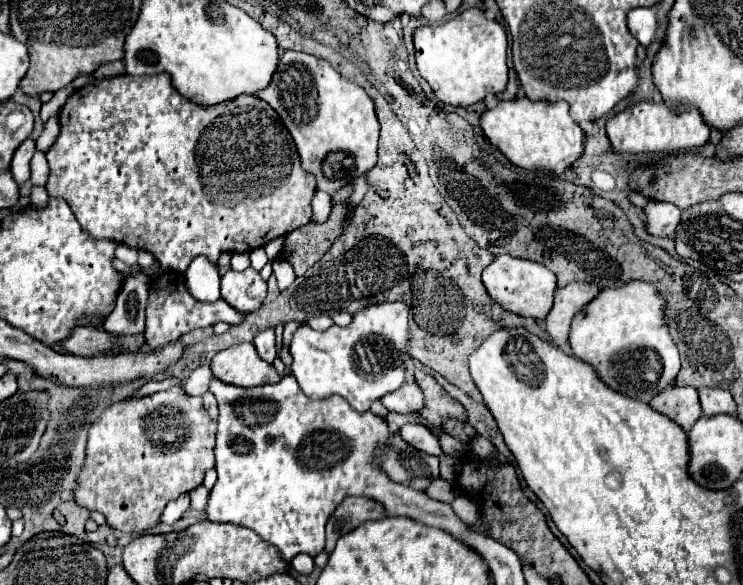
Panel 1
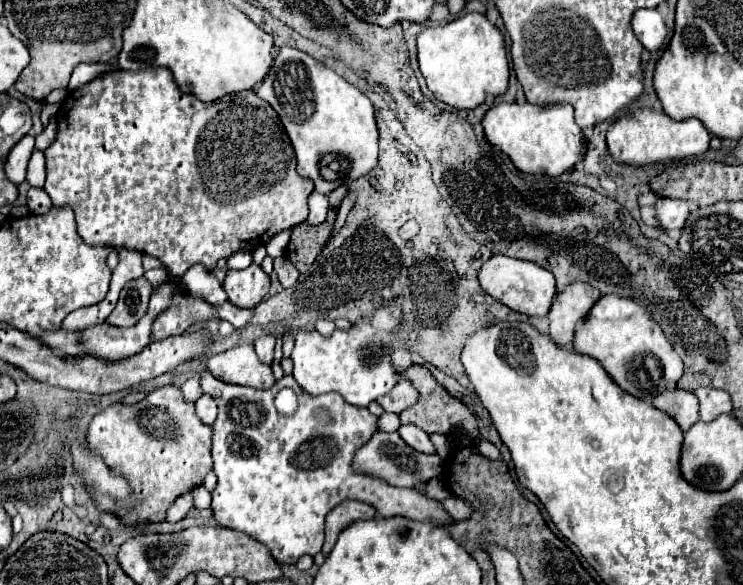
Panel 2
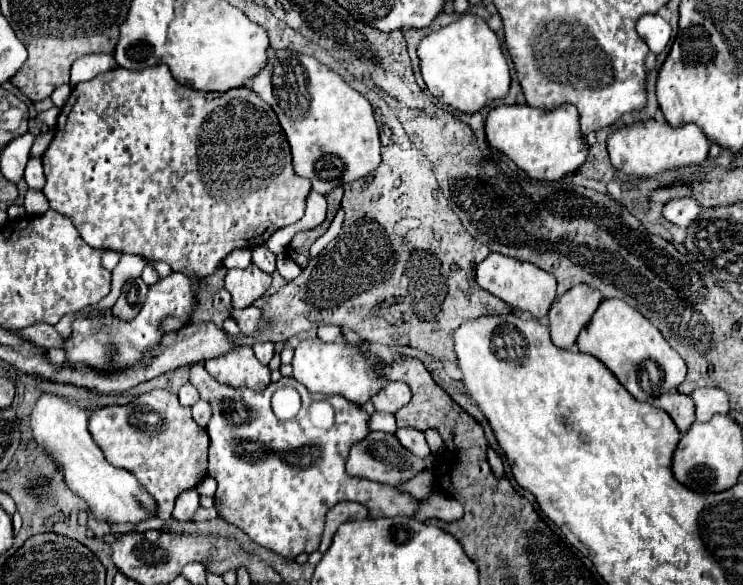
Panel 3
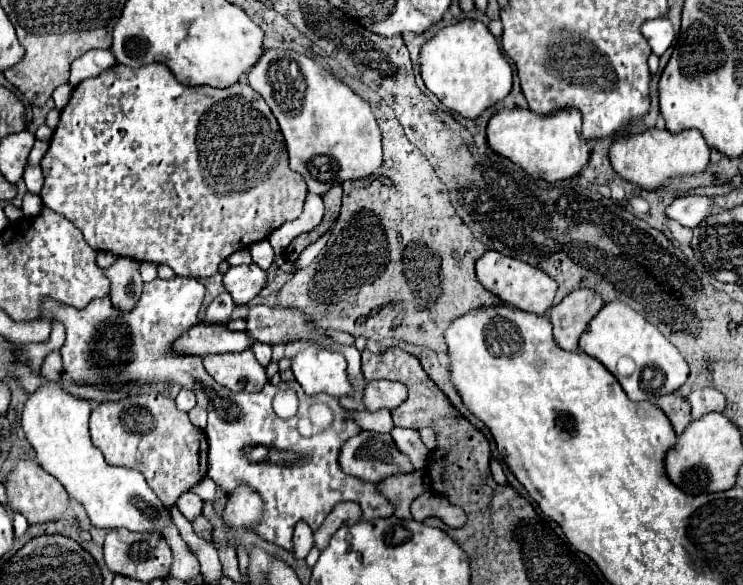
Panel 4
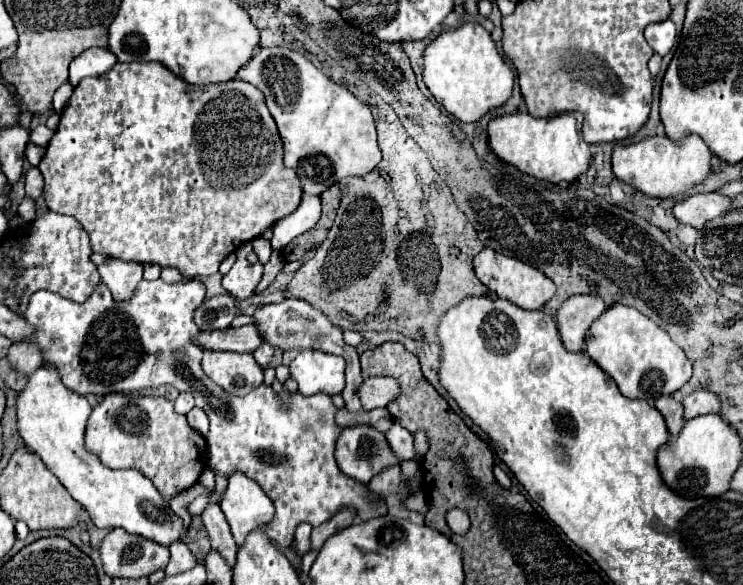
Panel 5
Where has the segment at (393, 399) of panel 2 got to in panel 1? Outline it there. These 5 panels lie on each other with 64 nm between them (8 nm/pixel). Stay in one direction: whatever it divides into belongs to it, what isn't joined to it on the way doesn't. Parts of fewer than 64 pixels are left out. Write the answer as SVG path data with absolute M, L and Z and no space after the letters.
M410 378L402 388L386 394L382 398L382 404L390 412L412 414L412 412L420 412L420 408L424 408L424 394L422 394L418 382L414 378Z

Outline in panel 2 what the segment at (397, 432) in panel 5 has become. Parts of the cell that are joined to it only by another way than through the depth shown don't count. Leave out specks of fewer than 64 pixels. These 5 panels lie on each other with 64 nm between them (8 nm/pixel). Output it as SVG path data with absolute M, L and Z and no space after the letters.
M404 424L404 426L400 426L398 434L402 436L402 440L404 440L408 446L412 446L412 448L418 450L418 452L424 452L424 454L434 454L434 452L436 452L436 448L434 448L430 436L428 436L422 428L418 428L418 426Z

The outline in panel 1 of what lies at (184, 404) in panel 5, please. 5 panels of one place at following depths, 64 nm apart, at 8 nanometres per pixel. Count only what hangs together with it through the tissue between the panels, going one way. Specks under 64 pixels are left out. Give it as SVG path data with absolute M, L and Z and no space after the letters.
M202 364L196 370L192 370L192 374L188 376L184 388L186 394L190 396L202 396L208 390L208 384L214 380L214 374L210 370L210 364Z

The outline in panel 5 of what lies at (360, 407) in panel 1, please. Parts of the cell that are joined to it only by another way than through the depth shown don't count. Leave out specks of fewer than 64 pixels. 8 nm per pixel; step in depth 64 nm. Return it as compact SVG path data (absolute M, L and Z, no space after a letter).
M302 350L290 364L290 374L294 376L294 380L298 382L298 388L304 396L314 396L318 392L324 394L342 394L346 382L344 382L344 358L334 356L334 354L326 354L320 350Z

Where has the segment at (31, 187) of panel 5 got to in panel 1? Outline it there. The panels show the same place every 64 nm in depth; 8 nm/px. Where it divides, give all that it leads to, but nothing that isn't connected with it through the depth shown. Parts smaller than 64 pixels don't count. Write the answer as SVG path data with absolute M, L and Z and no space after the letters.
M36 152L34 158L32 158L32 176L30 176L30 180L36 186L44 186L48 176L50 176L50 168L48 168L48 162L46 162L46 154Z

